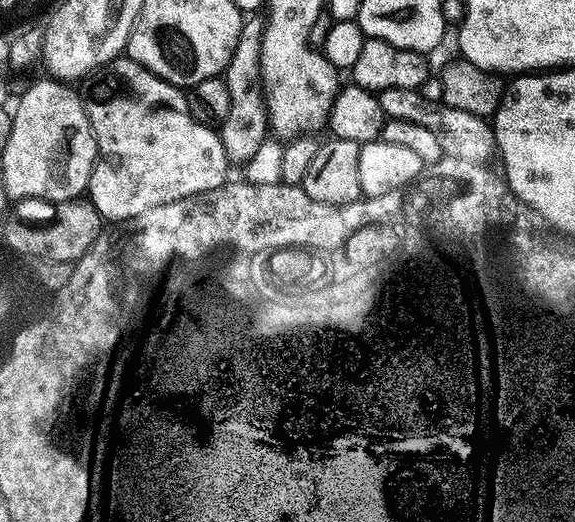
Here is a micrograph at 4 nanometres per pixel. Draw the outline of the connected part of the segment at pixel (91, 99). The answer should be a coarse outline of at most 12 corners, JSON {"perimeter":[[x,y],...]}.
{"perimeter":[[128,56],[84,79],[113,224],[225,185],[189,99]]}

